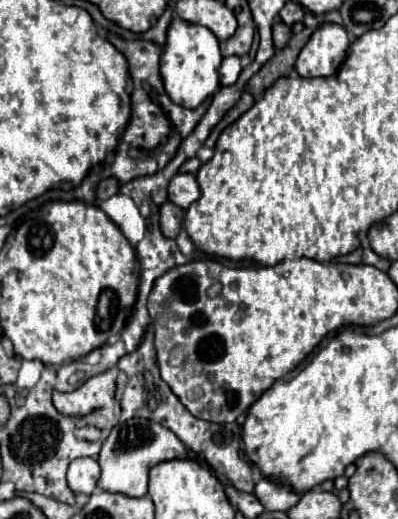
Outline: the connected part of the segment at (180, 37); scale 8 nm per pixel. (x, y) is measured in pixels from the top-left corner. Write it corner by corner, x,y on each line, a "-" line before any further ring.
172,16
166,32
166,44
160,56
160,76
164,82
164,90
168,92
174,104
184,108
196,108
208,96
212,96
220,88
220,62
220,42
214,32
210,32
206,26
190,24
178,16

